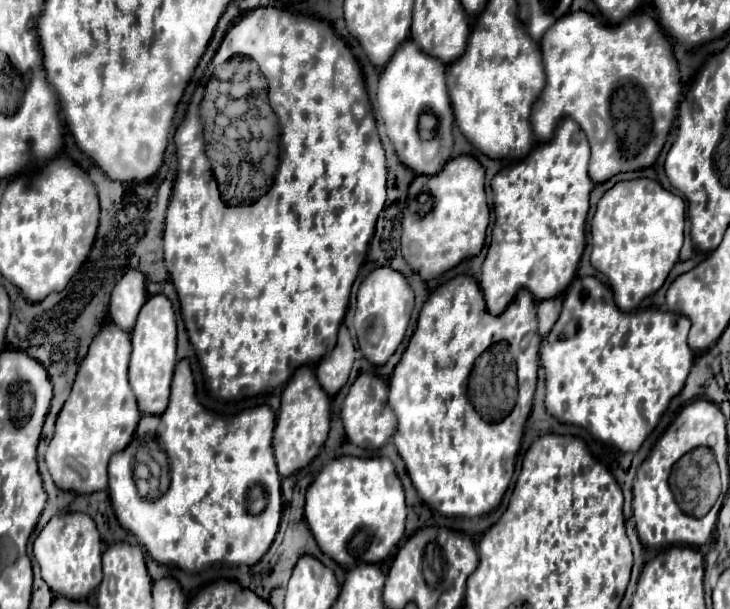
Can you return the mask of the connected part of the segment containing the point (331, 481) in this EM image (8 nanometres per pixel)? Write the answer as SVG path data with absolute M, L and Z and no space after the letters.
M338 456L322 466L306 490L306 522L322 552L342 568L382 562L404 536L406 502L394 464L384 458Z

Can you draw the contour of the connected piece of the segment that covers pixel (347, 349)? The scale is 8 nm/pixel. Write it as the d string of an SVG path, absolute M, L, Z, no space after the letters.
M342 324L334 350L328 352L316 366L316 378L330 396L334 396L346 384L352 370L354 354L356 354L356 348L354 348L352 336L348 328Z

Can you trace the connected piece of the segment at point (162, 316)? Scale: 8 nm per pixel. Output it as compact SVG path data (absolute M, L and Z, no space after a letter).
M166 294L148 296L136 326L130 332L132 358L130 358L130 386L138 398L138 406L146 414L162 414L168 404L170 380L176 366L176 316Z

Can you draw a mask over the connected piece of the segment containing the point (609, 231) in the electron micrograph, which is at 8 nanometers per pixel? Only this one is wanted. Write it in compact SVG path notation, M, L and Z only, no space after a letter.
M622 180L600 198L590 224L594 240L590 262L596 270L606 274L620 310L634 310L648 294L664 284L682 248L684 222L684 200L662 188L658 180Z

